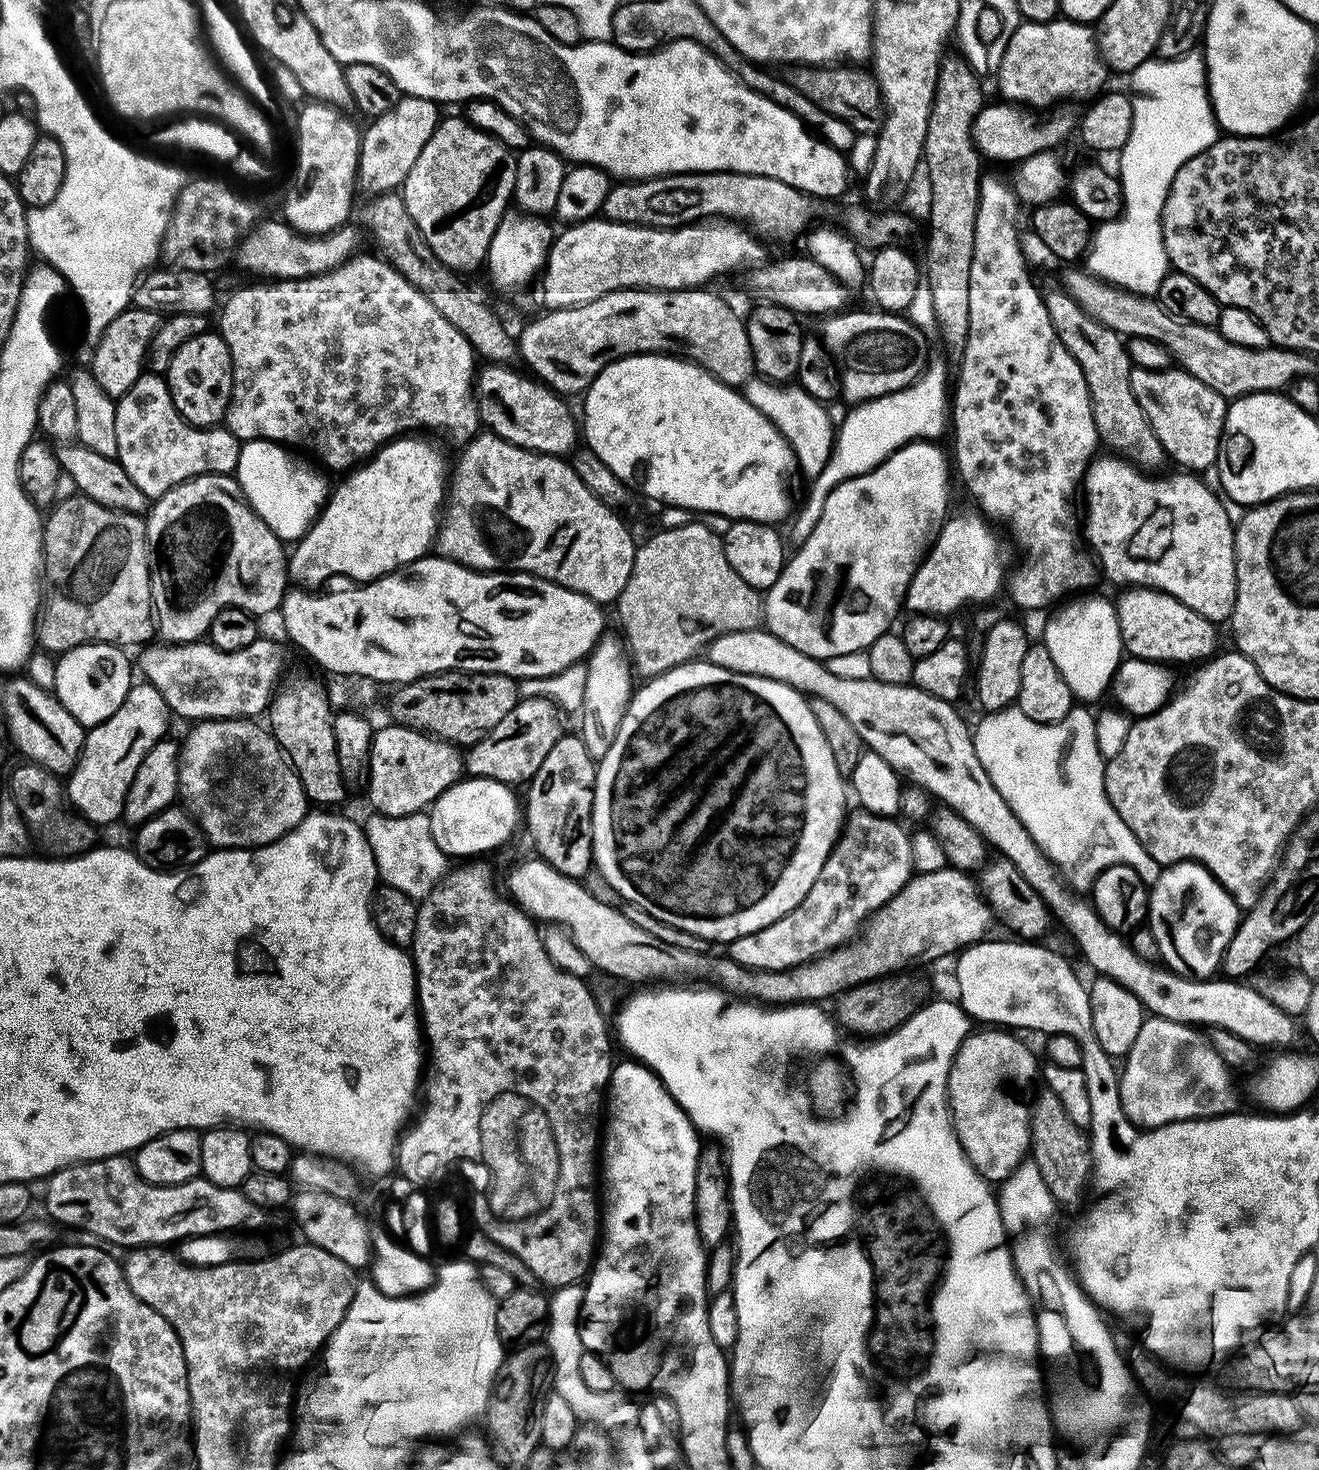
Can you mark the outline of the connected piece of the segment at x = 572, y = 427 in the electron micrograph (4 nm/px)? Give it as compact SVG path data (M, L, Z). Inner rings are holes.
M498 364L479 369L474 391L481 425L498 438L510 442L513 449L528 454L540 452L543 456L567 457L578 444L578 420L568 409L569 401L553 392L551 387L527 375L519 376L512 370Z

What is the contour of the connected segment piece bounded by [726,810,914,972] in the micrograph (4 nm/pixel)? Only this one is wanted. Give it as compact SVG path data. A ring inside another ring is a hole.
M863 810L849 811L842 825L842 831L826 858L814 886L802 898L794 910L778 918L770 926L754 934L742 934L742 938L727 941L728 959L738 962L743 968L753 968L759 972L787 972L799 964L808 964L824 956L841 944L848 943L865 927L873 914L890 902L914 874L912 861L912 837L909 830L899 824L899 819L891 816L879 816Z

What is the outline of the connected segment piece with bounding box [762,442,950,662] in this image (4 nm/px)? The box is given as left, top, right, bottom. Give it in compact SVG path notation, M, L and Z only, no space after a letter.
M932 442L906 444L898 449L893 456L887 456L874 470L870 470L861 476L844 480L837 488L832 489L831 494L829 494L822 506L822 510L815 517L816 525L813 526L812 533L805 538L804 545L793 556L791 553L787 557L778 582L774 582L774 586L767 589L766 595L763 597L762 616L766 621L767 631L772 632L778 638L782 638L782 642L794 646L794 650L798 650L802 654L806 654L810 658L821 662L826 662L830 658L841 656L842 654L854 654L855 652L865 651L871 647L880 635L889 631L890 626L888 626L888 623L895 618L896 611L901 611L903 598L908 593L908 587L912 581L912 576L916 573L916 567L927 556L933 539L940 533L940 528L950 512L950 509L948 509L948 472L950 476L950 460L949 457L947 460L944 457L943 450L935 448L936 446Z

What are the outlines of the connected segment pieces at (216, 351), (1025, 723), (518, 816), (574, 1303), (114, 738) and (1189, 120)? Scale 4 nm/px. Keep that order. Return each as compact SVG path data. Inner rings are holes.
M201 330L197 336L189 336L172 355L166 379L174 406L187 424L195 428L217 427L228 413L232 397L232 359L220 333Z
M1013 706L1004 708L1000 712L989 712L981 715L980 725L975 725L972 741L976 747L978 754L978 762L982 762L982 766L986 770L986 774L990 778L990 782L994 782L994 786L998 790L998 794L1002 794L1002 798L1014 810L1014 814L1022 822L1022 826L1026 826L1026 830L1034 838L1034 842L1040 847L1053 864L1060 870L1061 876L1068 881L1069 885L1076 890L1091 889L1092 883L1098 878L1098 874L1102 874L1102 870L1106 870L1110 866L1118 866L1125 864L1134 870L1138 870L1144 877L1144 883L1151 886L1160 876L1162 865L1154 862L1154 858L1142 846L1142 842L1138 842L1138 838L1134 838L1134 830L1130 830L1130 826L1126 826L1126 822L1122 822L1122 818L1118 818L1118 810L1114 810L1114 806L1108 800L1106 794L1106 786L1104 785L1104 766L1105 758L1098 750L1098 738L1096 737L1096 722L1093 713L1088 713L1084 706L1073 706L1066 714L1066 718L1062 718L1053 724L1039 724L1030 718L1026 718L1026 714L1022 714L1019 708Z
M462 778L459 780L454 786L450 786L442 795L438 797L435 804L432 805L430 809L430 815L432 820L432 828L433 828L433 836L435 842L442 849L444 853L447 853L449 857L455 858L455 856L464 856L460 858L480 858L483 852L492 852L495 848L500 848L504 843L507 842L508 839L511 838L512 835L516 832L516 827L521 827L522 824L522 804L518 799L516 801L516 796L511 787L509 785L503 784L502 782L498 782L497 780L481 780L479 778Z
M579 1283L569 1284L564 1288L555 1291L550 1302L550 1317L548 1320L548 1334L544 1338L550 1360L554 1362L554 1385L553 1391L562 1395L562 1398L569 1403L577 1421L596 1425L597 1427L613 1430L616 1428L632 1429L639 1421L639 1405L635 1405L626 1398L620 1398L614 1392L600 1392L590 1390L578 1373L578 1362L581 1361L581 1354L584 1351L581 1342L578 1319L584 1302L583 1285Z
M147 682L133 683L122 706L106 722L87 729L78 762L66 780L67 803L93 826L119 821L130 782L134 782L134 770L142 766L142 758L150 754L152 747L169 735L168 720L166 698L158 694L156 687Z
M1201 42L1190 46L1190 50L1182 54L1182 58L1172 61L1171 64L1140 68L1131 76L1130 84L1132 84L1130 136L1118 154L1120 156L1118 179L1122 191L1123 210L1117 218L1099 223L1095 227L1084 264L1092 276L1105 283L1131 294L1150 296L1159 286L1163 271L1169 268L1166 257L1163 256L1162 241L1159 237L1160 220L1168 194L1167 186L1179 167L1191 155L1206 150L1210 142L1214 142L1222 135L1226 120L1222 115L1222 105L1216 91L1214 52L1207 43ZM1148 168L1157 168L1160 173L1155 176L1154 173L1148 172Z

